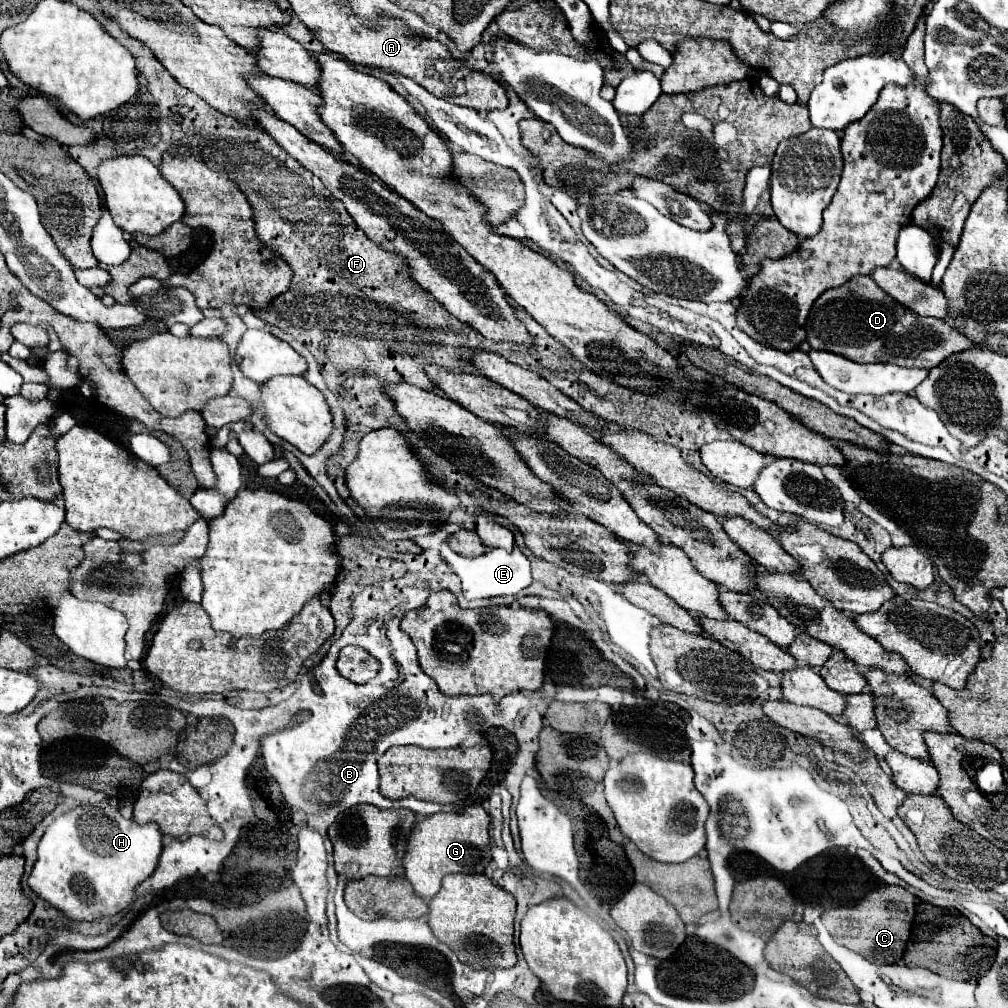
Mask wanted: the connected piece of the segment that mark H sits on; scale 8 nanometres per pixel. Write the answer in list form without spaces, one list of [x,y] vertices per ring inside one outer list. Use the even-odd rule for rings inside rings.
[[[80,805],[58,815],[46,827],[28,885],[66,917],[94,921],[104,915],[116,915],[132,903],[136,885],[154,873],[160,853],[162,833],[156,823],[138,825],[134,819],[124,819],[110,805]]]

